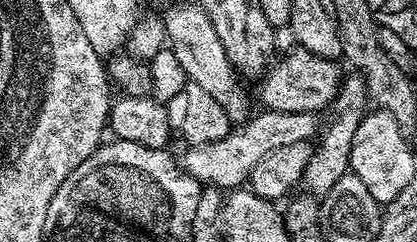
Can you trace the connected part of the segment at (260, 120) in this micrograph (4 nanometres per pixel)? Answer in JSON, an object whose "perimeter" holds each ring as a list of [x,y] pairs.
{"perimeter":[[[268,109],[255,112],[249,119],[241,122],[237,127],[231,128],[230,134],[224,139],[216,139],[216,143],[190,145],[187,148],[187,153],[180,157],[181,168],[185,170],[188,176],[201,182],[203,186],[219,187],[228,191],[233,187],[241,186],[244,179],[249,178],[250,172],[256,167],[256,163],[260,163],[260,159],[264,159],[264,155],[276,151],[276,147],[288,147],[291,143],[310,141],[319,132],[320,121],[318,125],[318,120],[319,118],[315,114],[305,113],[304,111],[272,111]]]}

